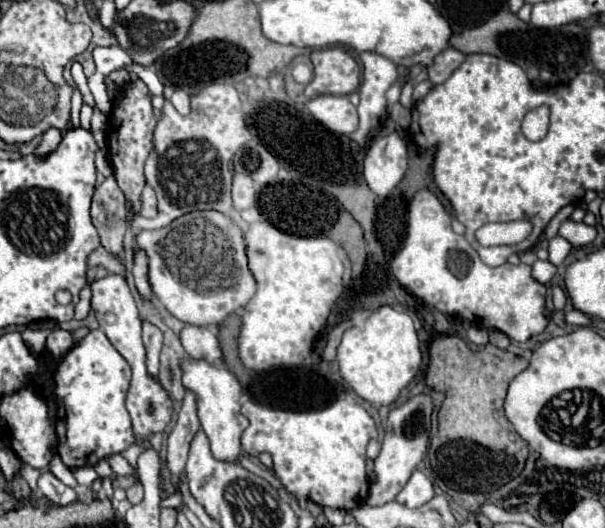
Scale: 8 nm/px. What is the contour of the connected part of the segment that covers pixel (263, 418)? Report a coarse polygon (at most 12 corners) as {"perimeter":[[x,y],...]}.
{"perimeter":[[242,403],[244,453],[270,453],[290,493],[360,507],[376,423],[320,411]]}

